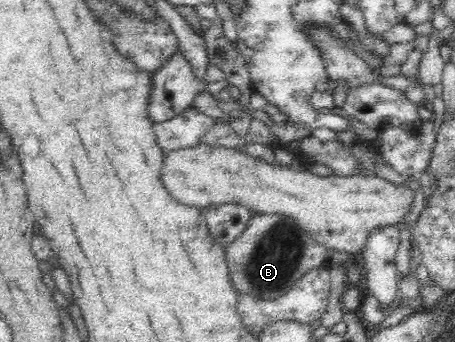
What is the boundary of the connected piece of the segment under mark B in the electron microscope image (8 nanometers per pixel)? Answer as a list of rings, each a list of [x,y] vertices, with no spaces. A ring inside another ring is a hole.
[[[254,213],[244,231],[225,246],[229,277],[237,294],[253,293],[262,300],[285,294],[310,268],[327,261],[327,247],[301,228],[295,219],[279,213]]]

